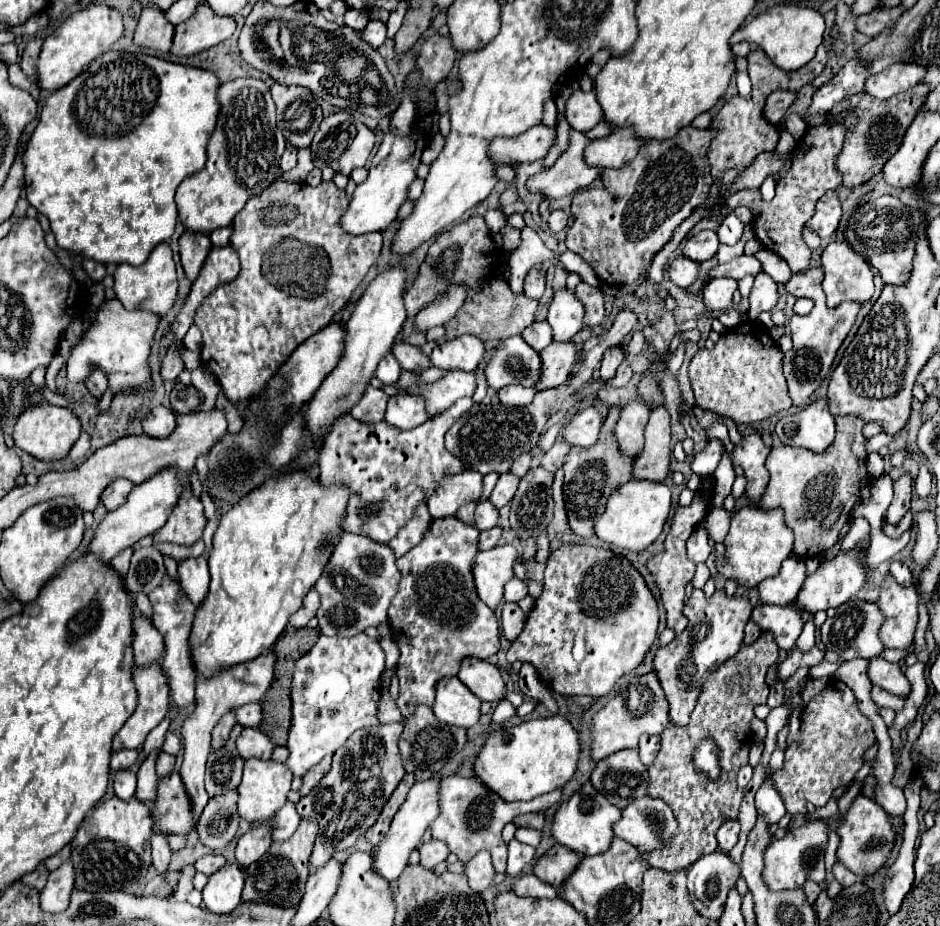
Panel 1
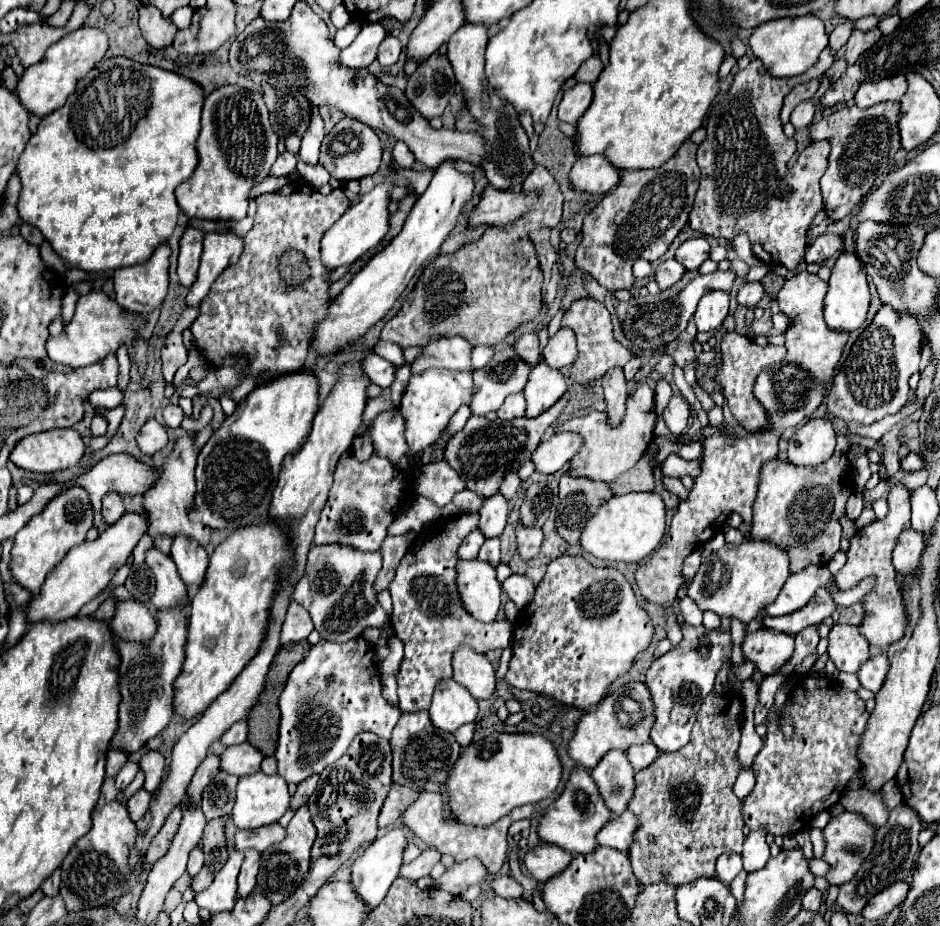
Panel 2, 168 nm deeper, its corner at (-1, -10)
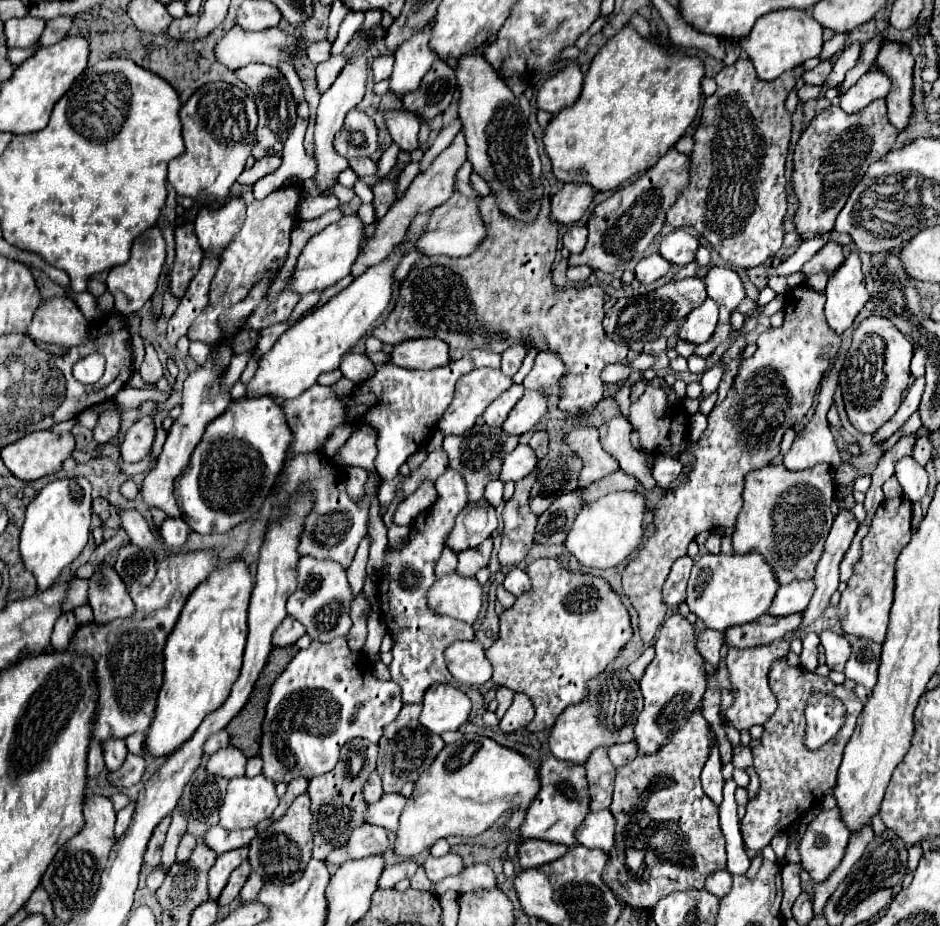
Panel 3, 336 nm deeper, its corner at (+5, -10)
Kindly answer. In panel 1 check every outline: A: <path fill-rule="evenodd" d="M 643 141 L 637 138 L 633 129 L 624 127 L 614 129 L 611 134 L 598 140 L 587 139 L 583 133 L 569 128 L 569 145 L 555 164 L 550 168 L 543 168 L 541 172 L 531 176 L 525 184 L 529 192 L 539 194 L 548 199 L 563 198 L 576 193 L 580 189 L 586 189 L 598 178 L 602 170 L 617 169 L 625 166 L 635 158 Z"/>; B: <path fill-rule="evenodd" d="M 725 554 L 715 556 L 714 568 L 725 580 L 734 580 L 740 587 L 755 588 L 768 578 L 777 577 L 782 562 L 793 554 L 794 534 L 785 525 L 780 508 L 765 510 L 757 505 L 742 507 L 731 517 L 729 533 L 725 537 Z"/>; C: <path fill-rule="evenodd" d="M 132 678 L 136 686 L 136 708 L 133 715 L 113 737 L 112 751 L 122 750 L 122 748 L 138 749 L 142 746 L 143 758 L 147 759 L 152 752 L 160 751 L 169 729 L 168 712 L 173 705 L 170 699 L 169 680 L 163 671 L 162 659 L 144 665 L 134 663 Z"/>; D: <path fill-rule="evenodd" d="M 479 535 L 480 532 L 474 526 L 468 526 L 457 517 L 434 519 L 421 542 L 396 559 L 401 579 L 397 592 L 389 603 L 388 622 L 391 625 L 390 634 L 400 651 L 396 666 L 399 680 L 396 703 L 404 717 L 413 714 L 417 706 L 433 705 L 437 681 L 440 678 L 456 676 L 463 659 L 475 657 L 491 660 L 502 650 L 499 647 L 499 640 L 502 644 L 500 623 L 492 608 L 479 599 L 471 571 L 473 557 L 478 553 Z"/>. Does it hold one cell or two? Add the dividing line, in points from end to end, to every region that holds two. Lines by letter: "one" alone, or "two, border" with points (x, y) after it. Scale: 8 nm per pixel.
A: two, border (589, 139), (583, 150), (584, 161), (600, 171)
B: one
C: two, border (167, 717), (146, 736), (142, 745)
D: one

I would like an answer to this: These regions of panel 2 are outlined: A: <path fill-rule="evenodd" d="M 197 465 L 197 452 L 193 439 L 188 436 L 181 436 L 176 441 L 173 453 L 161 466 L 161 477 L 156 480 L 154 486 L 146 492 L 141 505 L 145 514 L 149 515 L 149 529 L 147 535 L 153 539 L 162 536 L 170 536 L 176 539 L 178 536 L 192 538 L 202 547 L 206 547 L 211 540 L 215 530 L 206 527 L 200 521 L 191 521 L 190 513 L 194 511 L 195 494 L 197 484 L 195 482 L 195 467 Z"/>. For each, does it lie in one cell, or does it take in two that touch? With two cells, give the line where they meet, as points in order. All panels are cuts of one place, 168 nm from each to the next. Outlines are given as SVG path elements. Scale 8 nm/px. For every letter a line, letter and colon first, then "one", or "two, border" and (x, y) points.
A: one

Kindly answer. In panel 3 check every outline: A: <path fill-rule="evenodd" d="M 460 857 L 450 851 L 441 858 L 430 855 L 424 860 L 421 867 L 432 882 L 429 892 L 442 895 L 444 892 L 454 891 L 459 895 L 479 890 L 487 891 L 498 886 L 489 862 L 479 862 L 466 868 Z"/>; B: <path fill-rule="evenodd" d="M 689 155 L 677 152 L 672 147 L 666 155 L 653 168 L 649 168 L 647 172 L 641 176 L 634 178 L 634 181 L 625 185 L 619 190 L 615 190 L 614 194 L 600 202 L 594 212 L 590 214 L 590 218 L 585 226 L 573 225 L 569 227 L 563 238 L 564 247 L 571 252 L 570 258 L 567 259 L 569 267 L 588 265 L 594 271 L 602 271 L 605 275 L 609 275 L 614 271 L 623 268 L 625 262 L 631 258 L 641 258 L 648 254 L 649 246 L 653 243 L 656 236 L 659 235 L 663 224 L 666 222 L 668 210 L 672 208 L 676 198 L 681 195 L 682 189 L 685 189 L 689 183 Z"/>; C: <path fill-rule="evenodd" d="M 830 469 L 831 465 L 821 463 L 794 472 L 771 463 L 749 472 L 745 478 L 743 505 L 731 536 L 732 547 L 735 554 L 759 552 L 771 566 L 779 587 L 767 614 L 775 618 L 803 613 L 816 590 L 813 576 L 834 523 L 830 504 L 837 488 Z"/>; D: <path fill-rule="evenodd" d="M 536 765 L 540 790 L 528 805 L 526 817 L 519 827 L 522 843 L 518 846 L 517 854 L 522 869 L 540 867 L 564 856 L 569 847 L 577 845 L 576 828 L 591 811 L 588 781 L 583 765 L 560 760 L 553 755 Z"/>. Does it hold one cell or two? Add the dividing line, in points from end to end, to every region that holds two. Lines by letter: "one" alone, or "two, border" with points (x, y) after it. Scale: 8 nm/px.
A: two, border (464, 866), (457, 873), (432, 883)
B: two, border (587, 225), (588, 232), (585, 245), (578, 253), (571, 253)
C: two, border (812, 579), (795, 579), (779, 585)
D: two, border (522, 839), (546, 839), (556, 843), (564, 843), (568, 847)

